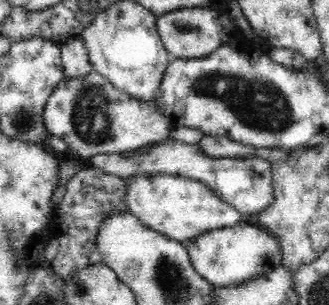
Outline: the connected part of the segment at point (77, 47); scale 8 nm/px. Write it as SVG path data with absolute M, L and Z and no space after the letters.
M73 35L61 44L61 53L64 79L79 79L92 73L93 65L80 35Z

